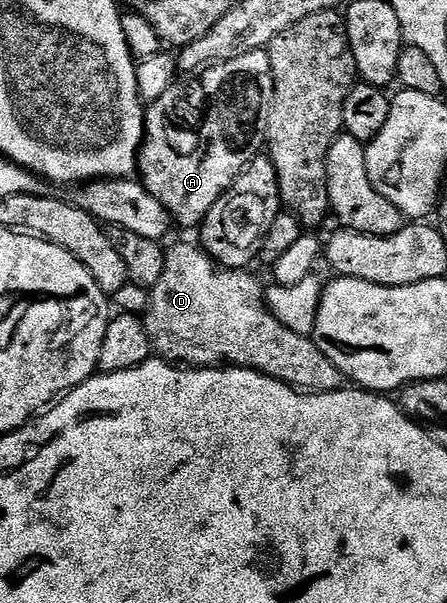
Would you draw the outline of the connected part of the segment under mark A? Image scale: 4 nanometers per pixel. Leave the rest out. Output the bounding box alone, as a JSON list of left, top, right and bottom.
[138,49,276,228]

